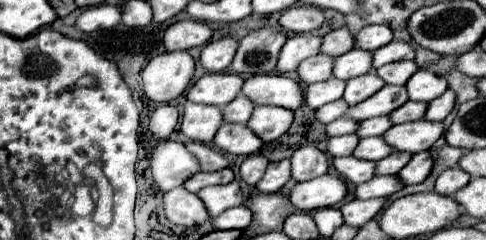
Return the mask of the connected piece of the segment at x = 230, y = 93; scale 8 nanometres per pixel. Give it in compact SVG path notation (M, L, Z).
M207 73L187 91L187 99L193 103L225 107L241 93L241 87L243 79L235 73Z

